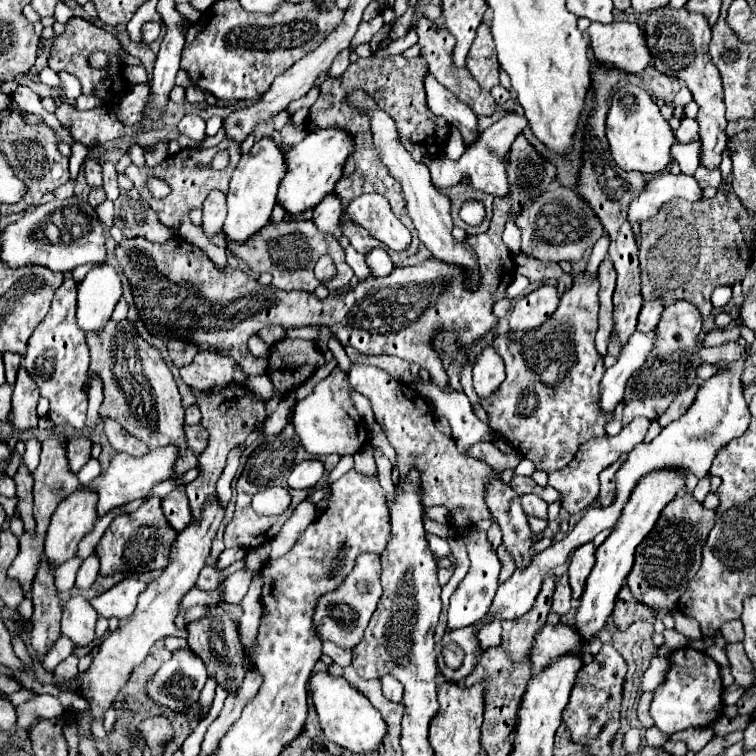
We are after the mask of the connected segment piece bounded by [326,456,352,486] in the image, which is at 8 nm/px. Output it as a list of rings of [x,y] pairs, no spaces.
[[[344,456],[344,458],[340,458],[340,462],[338,462],[338,466],[330,472],[330,478],[328,478],[328,486],[334,482],[334,480],[338,480],[340,476],[344,476],[348,470],[352,468],[352,456]]]

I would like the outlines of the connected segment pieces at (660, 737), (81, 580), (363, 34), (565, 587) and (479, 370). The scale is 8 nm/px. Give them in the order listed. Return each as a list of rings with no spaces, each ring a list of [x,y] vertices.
[[[654,726],[646,730],[646,736],[644,736],[644,738],[646,738],[646,744],[652,746],[652,748],[662,748],[664,742],[668,740],[668,736],[662,734],[662,732],[660,732],[658,728],[654,728]]]
[[[92,552],[80,566],[78,576],[76,576],[76,588],[78,590],[90,590],[96,582],[96,578],[100,576],[100,562],[96,552]]]
[[[376,16],[376,18],[370,20],[370,22],[362,22],[360,28],[358,28],[358,32],[356,32],[356,36],[352,38],[352,48],[356,48],[356,46],[362,44],[362,42],[370,42],[372,36],[374,36],[382,26],[384,26],[382,16]]]
[[[560,576],[558,584],[556,584],[556,592],[552,598],[552,610],[558,616],[564,616],[568,610],[572,608],[572,592],[570,592],[570,584],[568,584],[568,576]]]
[[[486,348],[476,358],[474,364],[474,390],[480,398],[490,398],[498,392],[500,384],[504,382],[504,362],[502,358],[492,350]]]

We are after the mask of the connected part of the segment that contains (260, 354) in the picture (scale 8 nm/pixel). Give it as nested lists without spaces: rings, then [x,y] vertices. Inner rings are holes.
[[[254,334],[248,340],[248,348],[250,348],[252,356],[256,356],[256,358],[268,358],[268,354],[270,354],[270,344],[266,344],[258,334]]]

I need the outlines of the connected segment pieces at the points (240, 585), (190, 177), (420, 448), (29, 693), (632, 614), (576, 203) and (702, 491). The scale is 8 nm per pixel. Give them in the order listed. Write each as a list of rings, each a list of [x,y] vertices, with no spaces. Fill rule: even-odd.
[[[234,572],[228,582],[226,582],[226,590],[224,590],[224,600],[230,602],[230,604],[240,604],[242,598],[246,596],[248,592],[248,584],[250,584],[250,578],[252,578],[252,572]]]
[[[226,140],[226,144],[228,144],[228,148],[232,146],[232,150],[230,150],[230,160],[232,160],[232,164],[228,164],[226,170],[222,170],[222,172],[214,172],[214,168],[210,166],[212,156],[220,150],[218,146],[212,146],[212,148],[184,148],[184,150],[180,150],[176,156],[168,156],[162,164],[158,164],[158,166],[154,166],[154,168],[148,168],[148,166],[138,168],[136,164],[130,164],[130,166],[126,168],[126,176],[134,182],[134,188],[136,188],[136,190],[140,192],[140,196],[150,204],[150,208],[156,210],[160,222],[166,224],[166,226],[170,226],[170,228],[178,228],[178,226],[180,226],[180,218],[182,218],[182,216],[188,216],[192,208],[202,208],[204,198],[206,198],[212,190],[222,190],[224,194],[228,192],[230,176],[232,176],[236,164],[238,164],[238,160],[240,160],[240,144],[236,144],[234,140]],[[198,162],[202,162],[204,168],[198,170],[198,168],[196,168]],[[148,176],[160,176],[160,178],[164,178],[164,180],[170,184],[172,192],[170,192],[166,198],[162,198],[162,200],[154,200],[154,198],[148,194],[148,190],[146,190],[146,178],[148,178]]]
[[[354,364],[348,372],[348,380],[356,392],[364,394],[370,400],[376,422],[382,426],[382,430],[386,432],[390,444],[398,454],[400,478],[408,476],[412,470],[420,472],[420,498],[426,508],[448,506],[450,524],[458,532],[464,532],[470,524],[478,520],[492,518],[484,494],[488,480],[492,480],[494,476],[494,468],[476,458],[462,456],[456,450],[454,440],[436,430],[428,400],[420,396],[420,392],[416,392],[408,385],[400,384],[398,380],[388,376],[388,372],[384,372],[382,368],[374,368],[368,364]]]
[[[22,688],[18,692],[6,695],[6,697],[8,698],[8,700],[10,700],[13,706],[17,707],[22,703],[35,698],[37,695],[38,694],[33,692],[32,690]]]
[[[624,586],[620,590],[620,594],[618,594],[612,620],[618,624],[620,630],[624,630],[626,626],[630,626],[632,622],[636,622],[637,620],[648,620],[654,623],[656,621],[656,612],[652,608],[640,604],[640,602],[636,602],[636,600],[632,600],[632,594]]]
[[[552,186],[538,200],[528,202],[516,224],[522,230],[522,252],[544,262],[576,262],[606,234],[588,200],[566,186]]]
[[[706,474],[704,478],[700,478],[700,480],[698,480],[698,486],[694,488],[692,496],[694,496],[696,500],[700,500],[700,502],[702,502],[702,500],[706,498],[706,494],[708,494],[708,492],[710,492],[710,474]]]

